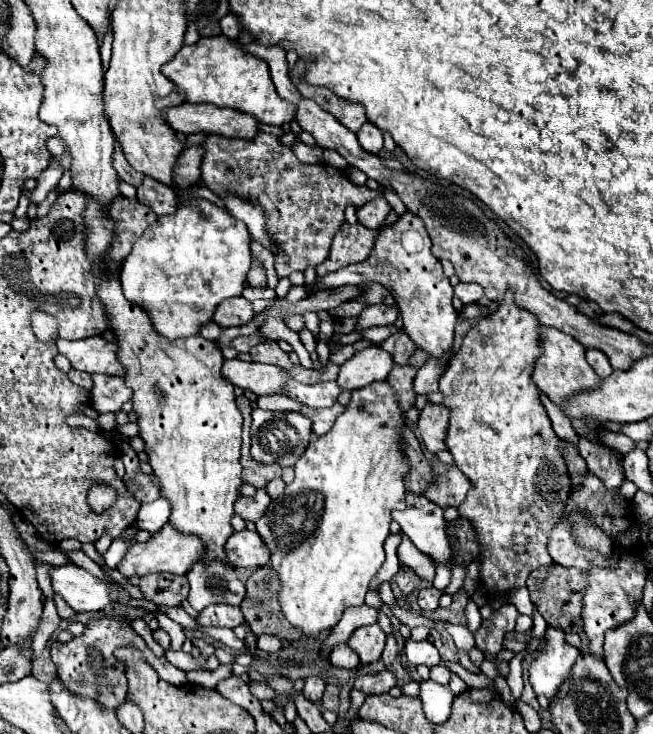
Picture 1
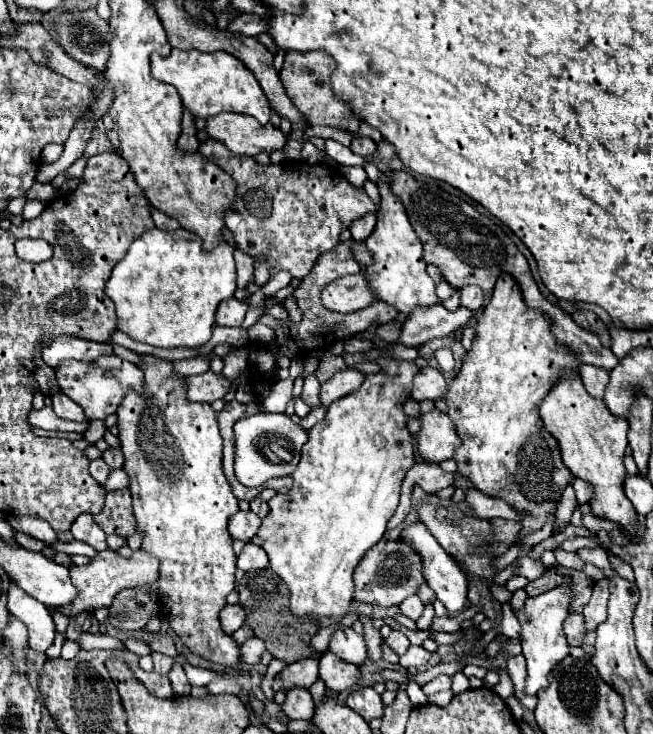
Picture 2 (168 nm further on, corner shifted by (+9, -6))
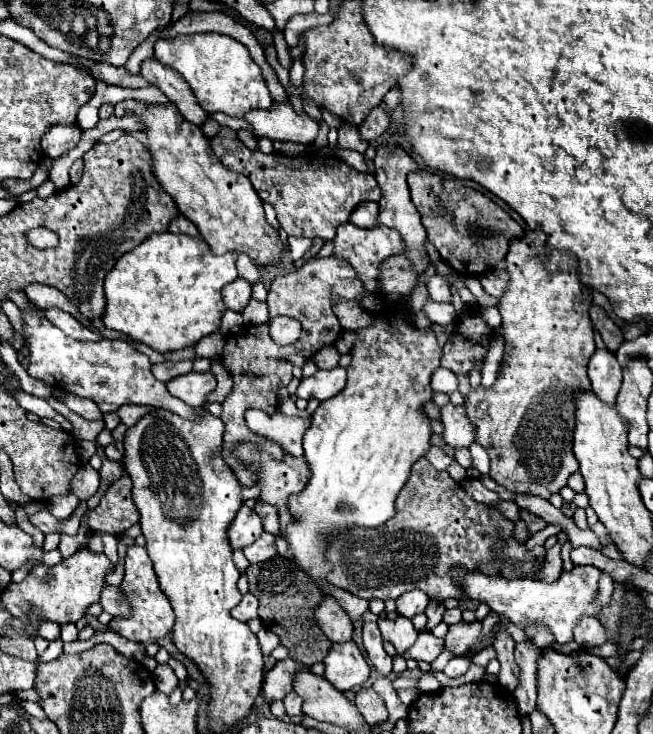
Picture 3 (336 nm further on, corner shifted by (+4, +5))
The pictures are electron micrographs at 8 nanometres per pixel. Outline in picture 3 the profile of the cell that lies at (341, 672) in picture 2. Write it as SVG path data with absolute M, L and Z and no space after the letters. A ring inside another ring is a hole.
M356 642L334 644L324 658L326 680L334 684L340 692L346 692L354 686L362 686L370 676L370 666Z

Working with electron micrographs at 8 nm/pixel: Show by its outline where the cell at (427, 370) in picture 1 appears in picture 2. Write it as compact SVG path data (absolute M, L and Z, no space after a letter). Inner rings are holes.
M423 367L413 379L411 395L415 401L423 401L423 399L437 401L445 397L445 391L447 391L447 381L441 375L441 371L433 367Z

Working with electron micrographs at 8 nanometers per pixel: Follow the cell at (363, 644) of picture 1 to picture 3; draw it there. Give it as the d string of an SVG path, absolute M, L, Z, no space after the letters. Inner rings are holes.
M326 596L326 600L322 602L322 608L318 608L316 620L318 620L318 626L334 644L348 642L354 636L354 624L350 616L332 596Z

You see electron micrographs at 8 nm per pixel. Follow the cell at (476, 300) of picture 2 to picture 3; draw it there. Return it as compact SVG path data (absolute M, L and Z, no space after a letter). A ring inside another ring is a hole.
M498 268L496 270L490 270L490 272L486 272L486 274L480 276L480 284L482 284L484 292L490 294L490 296L496 296L496 298L504 292L506 280L508 280L506 270L498 270Z

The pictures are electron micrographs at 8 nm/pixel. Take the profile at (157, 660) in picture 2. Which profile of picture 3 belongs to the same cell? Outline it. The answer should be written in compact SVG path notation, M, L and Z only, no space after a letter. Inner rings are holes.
M158 664L154 670L154 680L158 684L160 692L170 694L178 686L178 678L174 676L174 670L168 664Z

